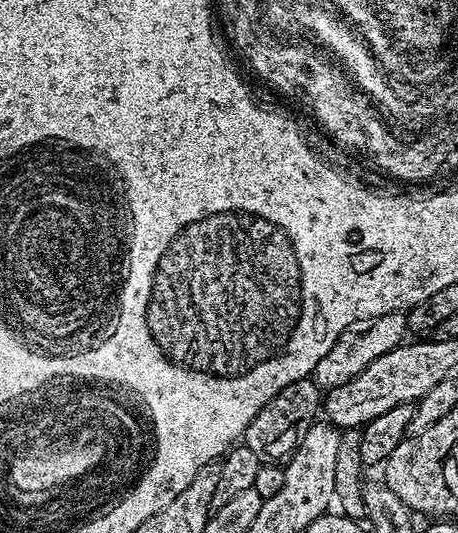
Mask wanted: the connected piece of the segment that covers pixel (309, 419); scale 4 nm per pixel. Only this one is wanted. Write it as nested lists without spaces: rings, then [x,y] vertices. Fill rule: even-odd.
[[[311,377],[302,380],[294,380],[270,400],[250,420],[250,424],[244,429],[242,435],[243,445],[254,452],[262,460],[284,460],[295,450],[300,438],[317,421],[318,415],[322,410],[322,390]],[[317,414],[317,418],[316,418]]]

